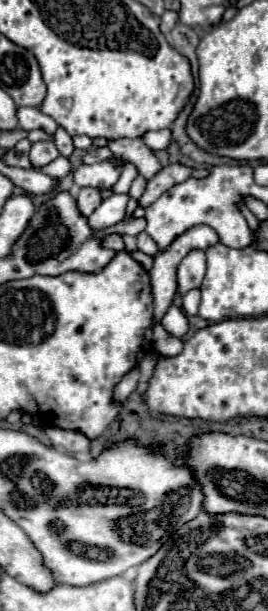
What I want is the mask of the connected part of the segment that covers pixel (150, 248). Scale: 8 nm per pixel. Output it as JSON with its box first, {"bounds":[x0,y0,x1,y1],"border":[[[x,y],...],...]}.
{"bounds":[137,233,159,255],"border":[[[147,233],[137,235],[137,247],[139,247],[139,251],[143,251],[143,253],[147,253],[147,255],[155,255],[155,253],[159,251],[157,243],[155,243]]]}

